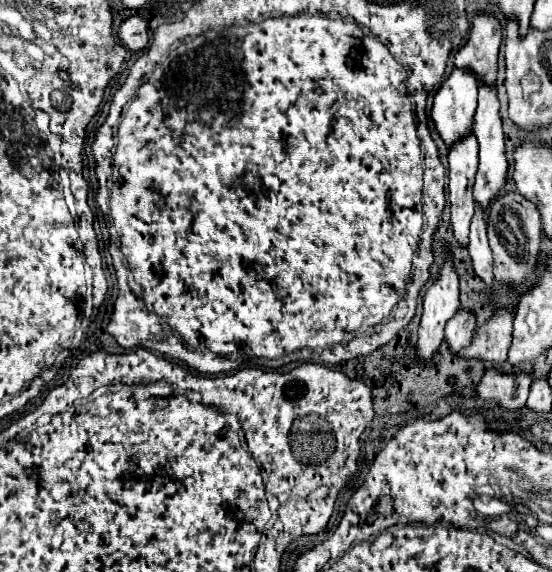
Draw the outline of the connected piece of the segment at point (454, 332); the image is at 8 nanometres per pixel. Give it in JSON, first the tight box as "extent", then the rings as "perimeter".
{"extent":[446,308,476,352],"perimeter":[[[460,308],[452,320],[446,324],[446,342],[452,352],[460,352],[466,348],[472,340],[472,334],[476,330],[476,316],[472,310]]]}

